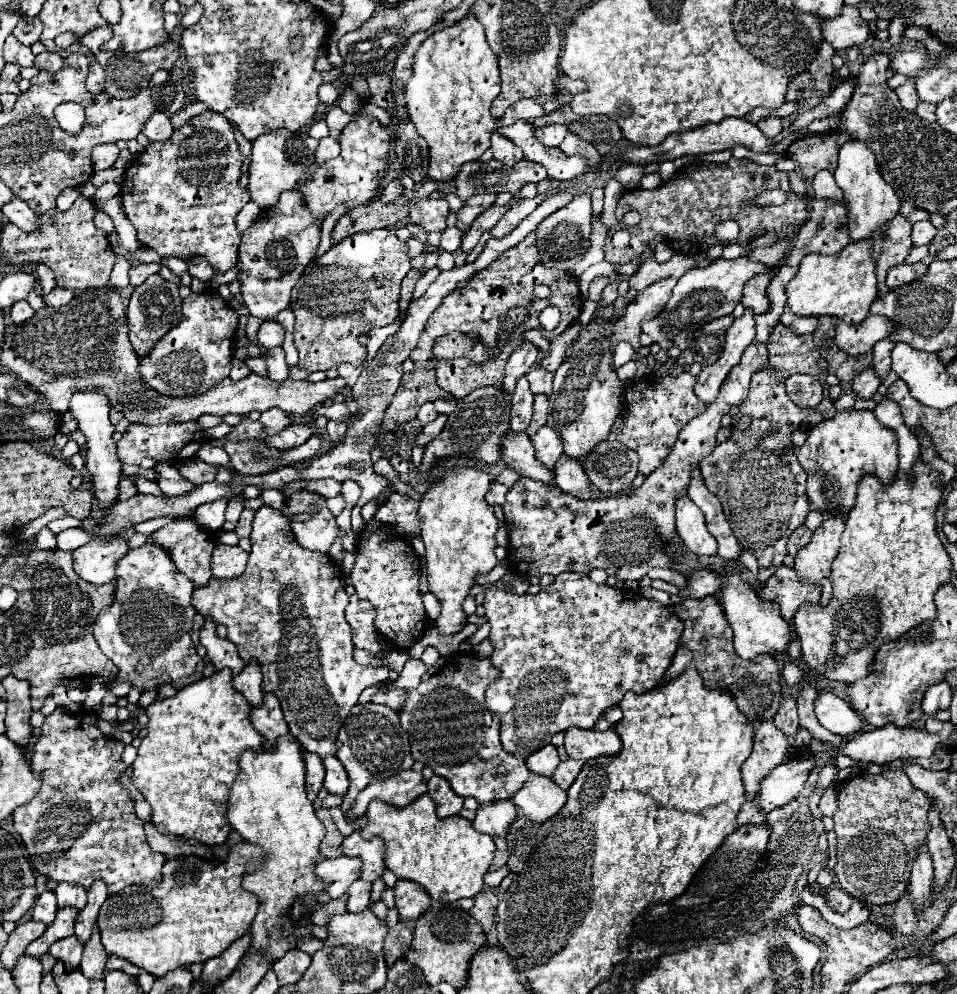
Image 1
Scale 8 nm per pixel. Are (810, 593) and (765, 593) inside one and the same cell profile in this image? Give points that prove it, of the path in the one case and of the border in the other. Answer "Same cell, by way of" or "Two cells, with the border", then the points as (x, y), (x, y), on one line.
Same cell, by way of (788, 590)

